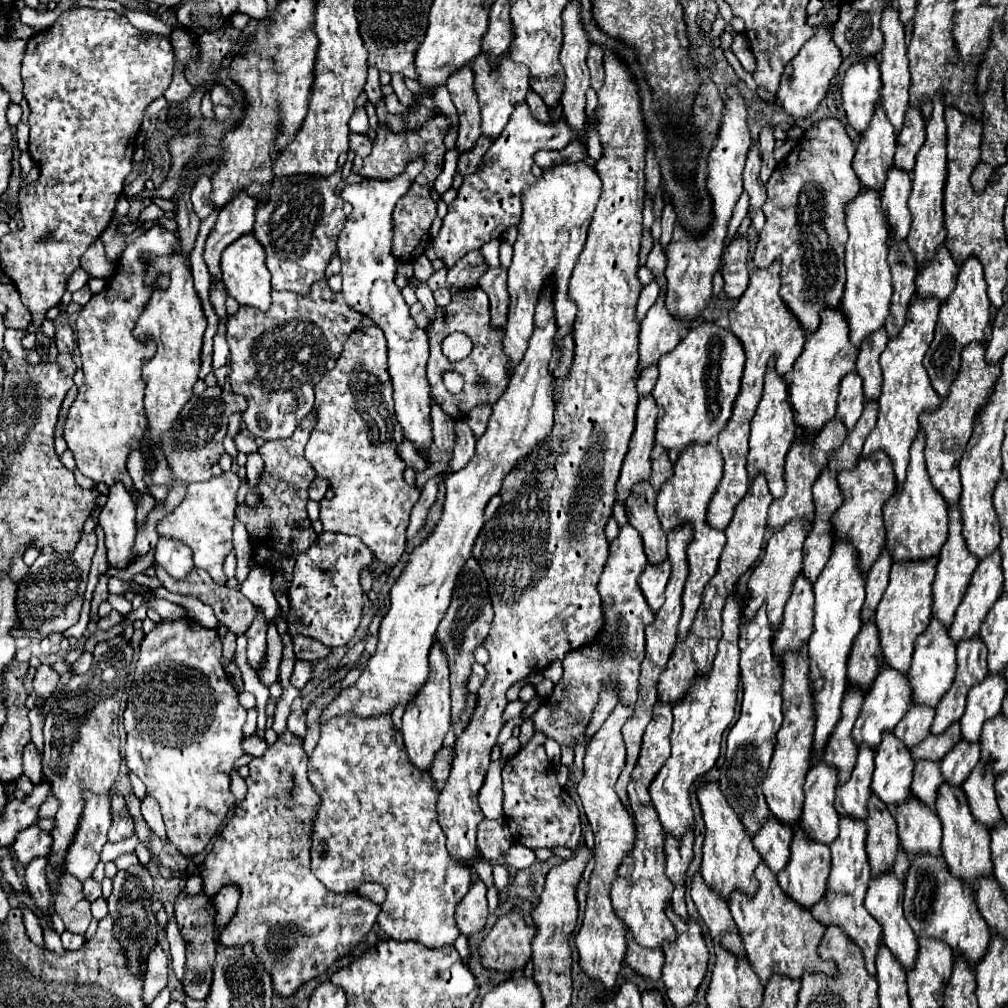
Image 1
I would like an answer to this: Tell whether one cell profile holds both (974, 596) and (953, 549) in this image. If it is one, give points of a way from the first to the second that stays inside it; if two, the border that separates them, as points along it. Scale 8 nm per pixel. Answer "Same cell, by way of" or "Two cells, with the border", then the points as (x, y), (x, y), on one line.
Two cells, with the border (948, 628), (953, 622), (957, 607), (959, 607), (963, 600), (963, 595), (965, 595), (969, 581), (980, 560)

